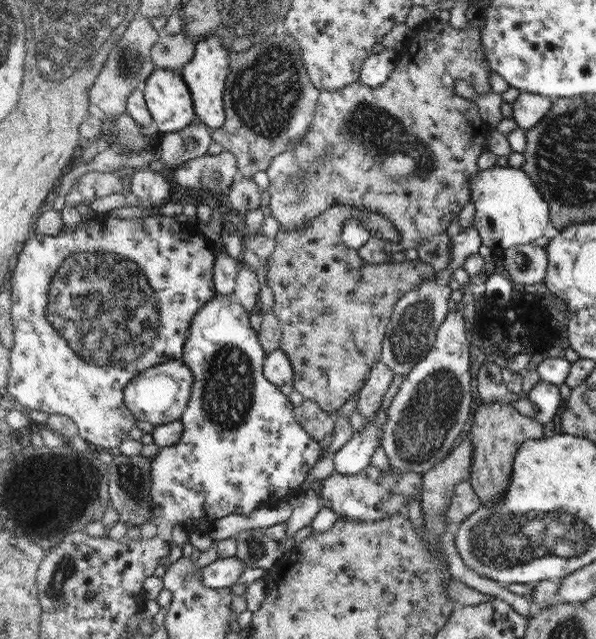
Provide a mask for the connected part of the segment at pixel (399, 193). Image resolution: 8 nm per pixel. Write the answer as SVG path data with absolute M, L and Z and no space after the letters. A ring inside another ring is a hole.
M438 20L417 26L409 36L407 52L399 58L395 72L378 88L363 86L354 82L337 91L321 91L309 132L287 147L287 150L275 157L266 170L269 177L269 210L285 230L297 230L313 220L329 207L337 204L355 204L364 212L376 212L386 216L402 236L399 243L383 240L371 240L365 243L359 254L363 258L377 254L377 260L367 258L371 264L387 262L394 252L405 252L417 247L423 239L429 239L446 232L451 220L458 217L470 202L470 178L479 171L478 158L490 150L492 128L483 118L483 106L477 107L473 100L461 98L455 94L455 82L465 80L473 86L478 95L488 95L490 72L493 71L482 51L480 27L469 22L468 29L455 29L450 23ZM381 154L412 155L418 167L398 181L392 181L389 173L381 166Z

